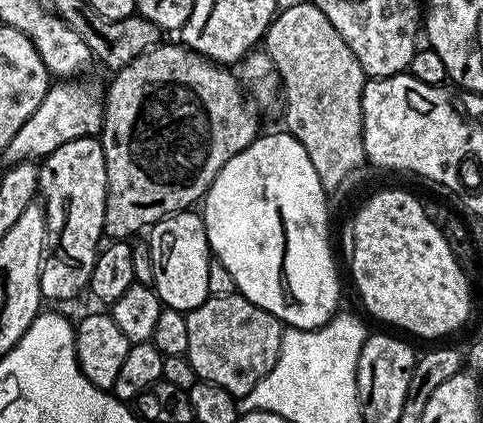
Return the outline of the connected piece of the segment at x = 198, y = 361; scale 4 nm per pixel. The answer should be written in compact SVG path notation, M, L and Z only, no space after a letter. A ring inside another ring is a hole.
M240 292L221 297L209 296L198 307L188 310L186 314L188 352L186 354L190 367L194 367L197 378L209 381L226 391L234 398L250 395L254 387L272 370L282 347L282 335L285 326L270 311L250 303Z

